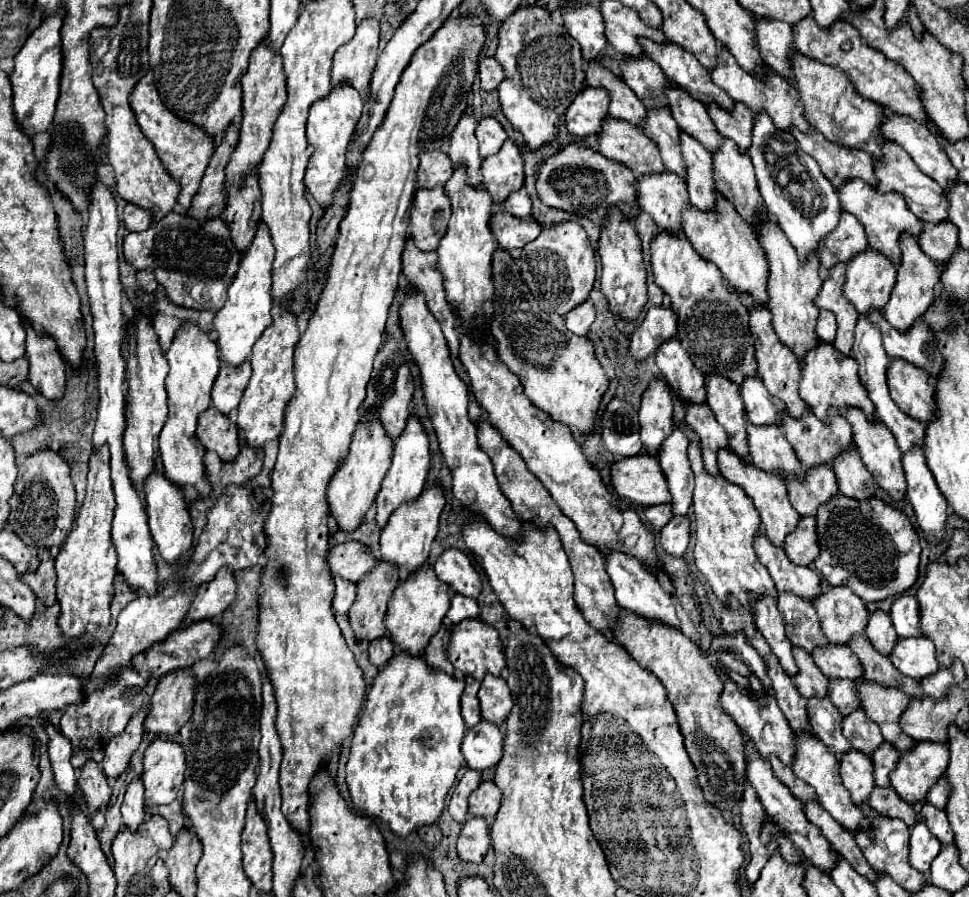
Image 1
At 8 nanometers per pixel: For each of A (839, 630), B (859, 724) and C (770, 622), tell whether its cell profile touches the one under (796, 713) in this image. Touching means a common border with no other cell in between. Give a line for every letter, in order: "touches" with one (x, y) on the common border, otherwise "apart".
A: apart
B: apart
C: touches (779, 664)

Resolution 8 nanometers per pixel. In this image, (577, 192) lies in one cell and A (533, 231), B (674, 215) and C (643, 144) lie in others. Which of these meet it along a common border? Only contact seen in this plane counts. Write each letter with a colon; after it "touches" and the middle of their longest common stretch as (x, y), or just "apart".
A: apart
B: touches (635, 194)
C: touches (617, 161)

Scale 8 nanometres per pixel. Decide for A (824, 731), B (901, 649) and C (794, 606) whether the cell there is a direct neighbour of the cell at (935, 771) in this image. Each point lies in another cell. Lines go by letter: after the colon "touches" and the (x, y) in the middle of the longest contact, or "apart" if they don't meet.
A: apart
B: apart
C: apart

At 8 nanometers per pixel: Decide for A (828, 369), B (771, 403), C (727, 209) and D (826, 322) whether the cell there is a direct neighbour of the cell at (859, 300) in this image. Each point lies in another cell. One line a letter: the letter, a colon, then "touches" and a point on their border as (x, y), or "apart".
A: apart
B: apart
C: apart
D: apart

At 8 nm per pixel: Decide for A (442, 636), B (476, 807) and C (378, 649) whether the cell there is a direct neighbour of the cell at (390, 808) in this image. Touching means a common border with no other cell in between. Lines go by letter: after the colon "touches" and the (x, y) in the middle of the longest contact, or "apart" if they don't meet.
A: touches (436, 670)
B: apart
C: touches (389, 659)

